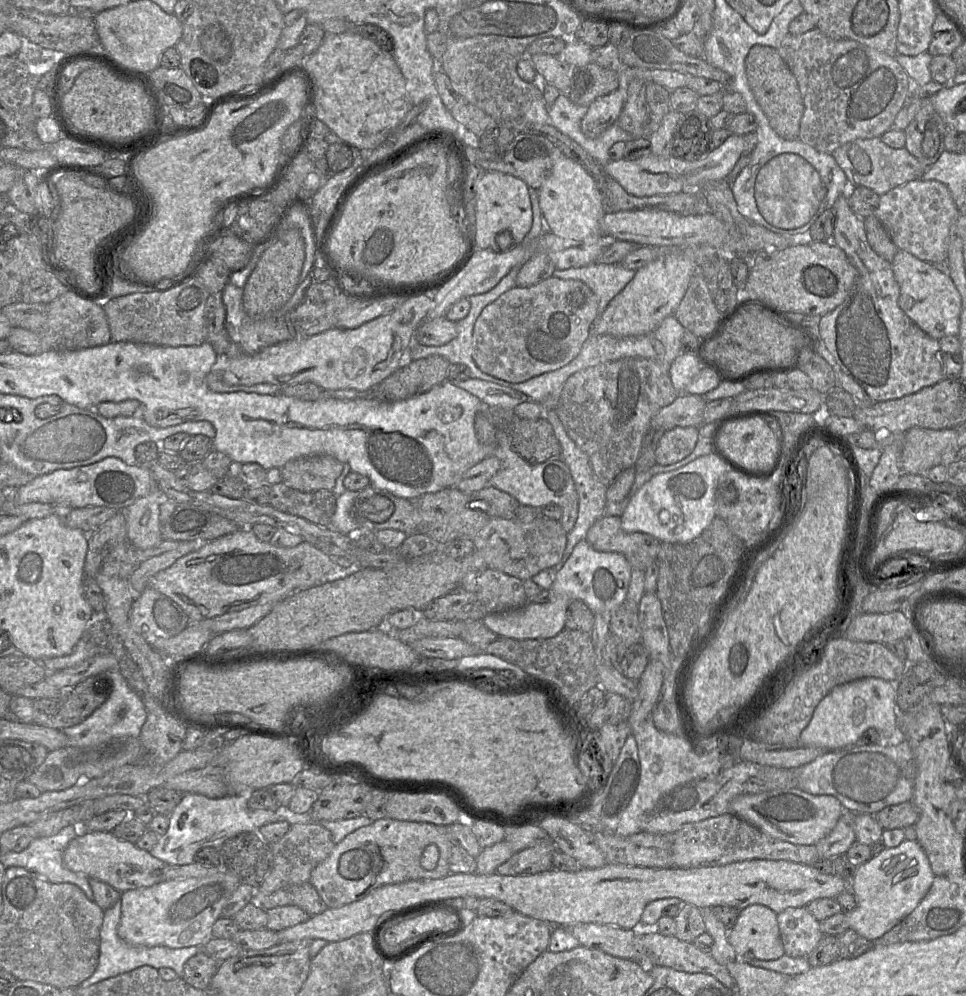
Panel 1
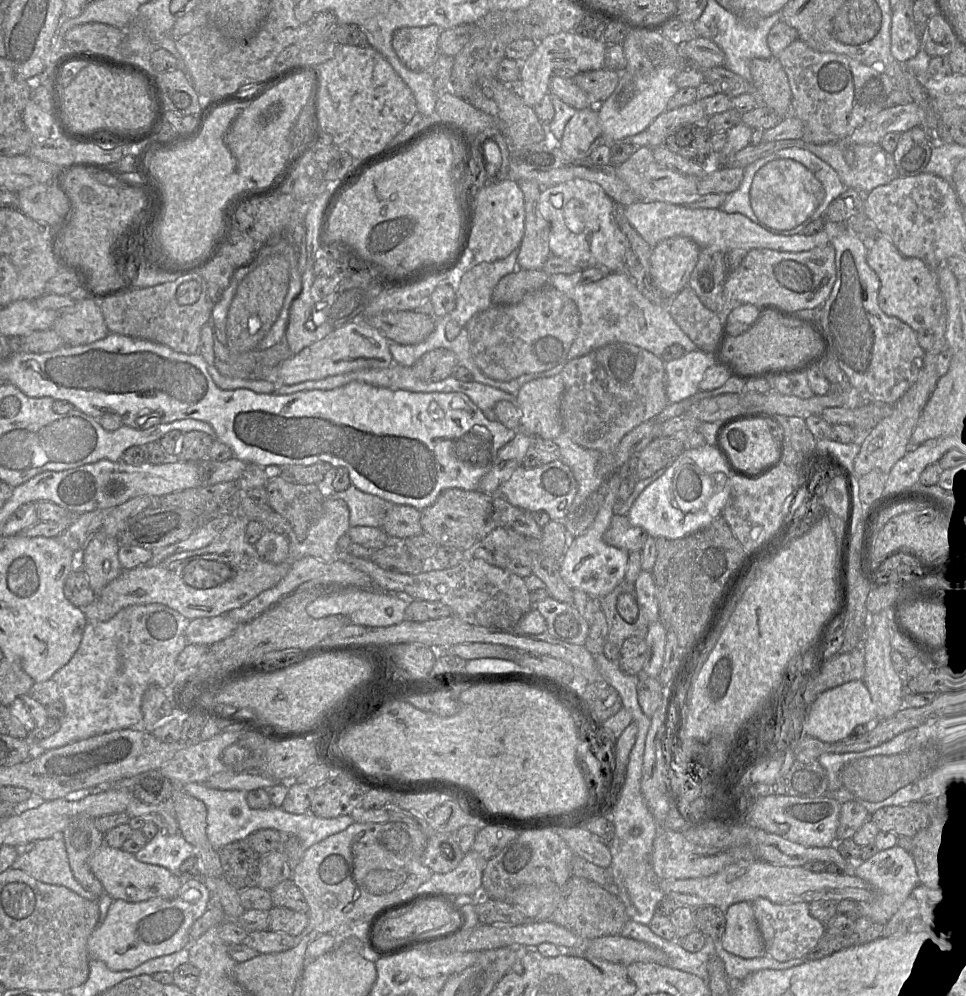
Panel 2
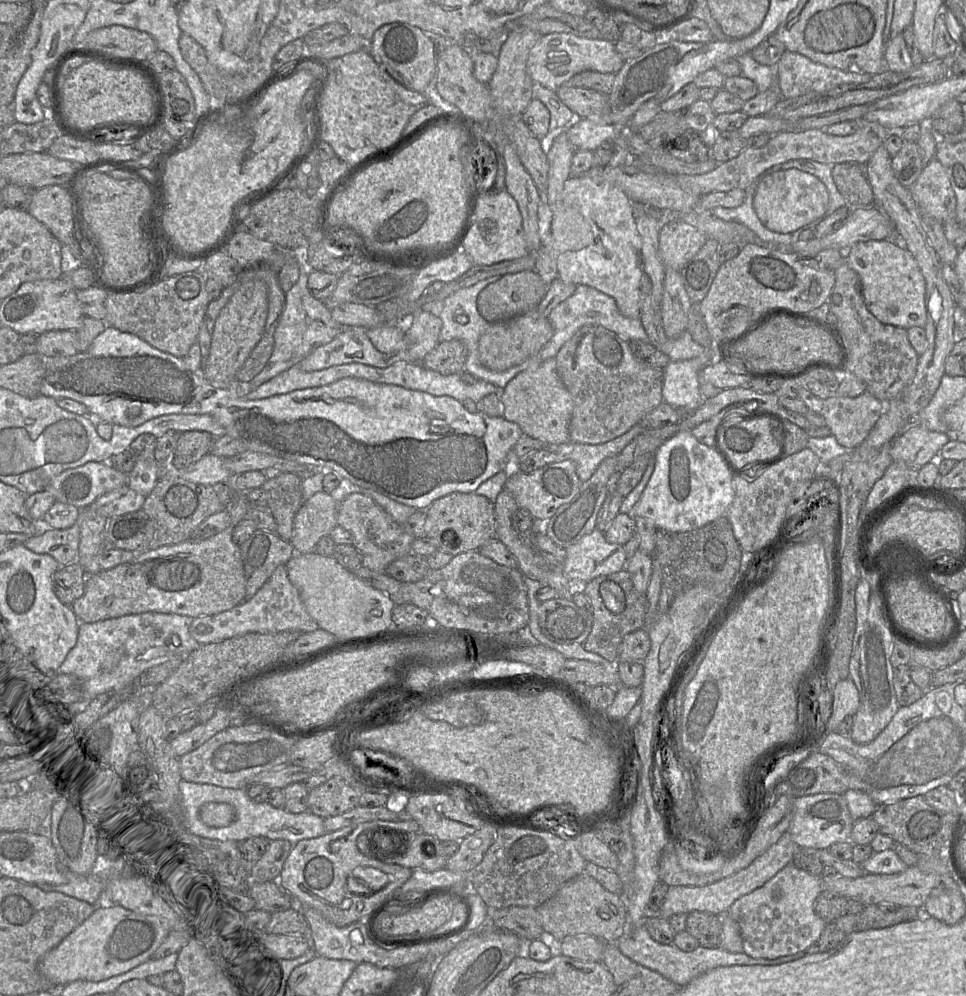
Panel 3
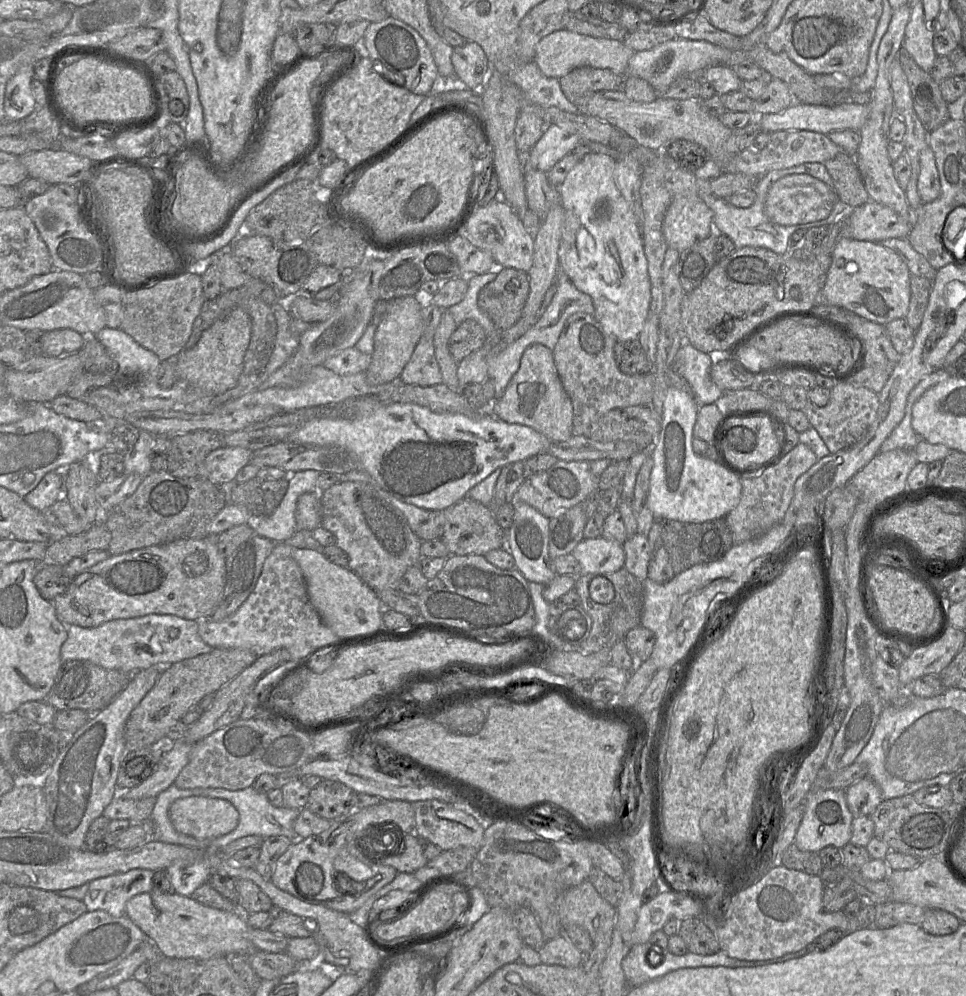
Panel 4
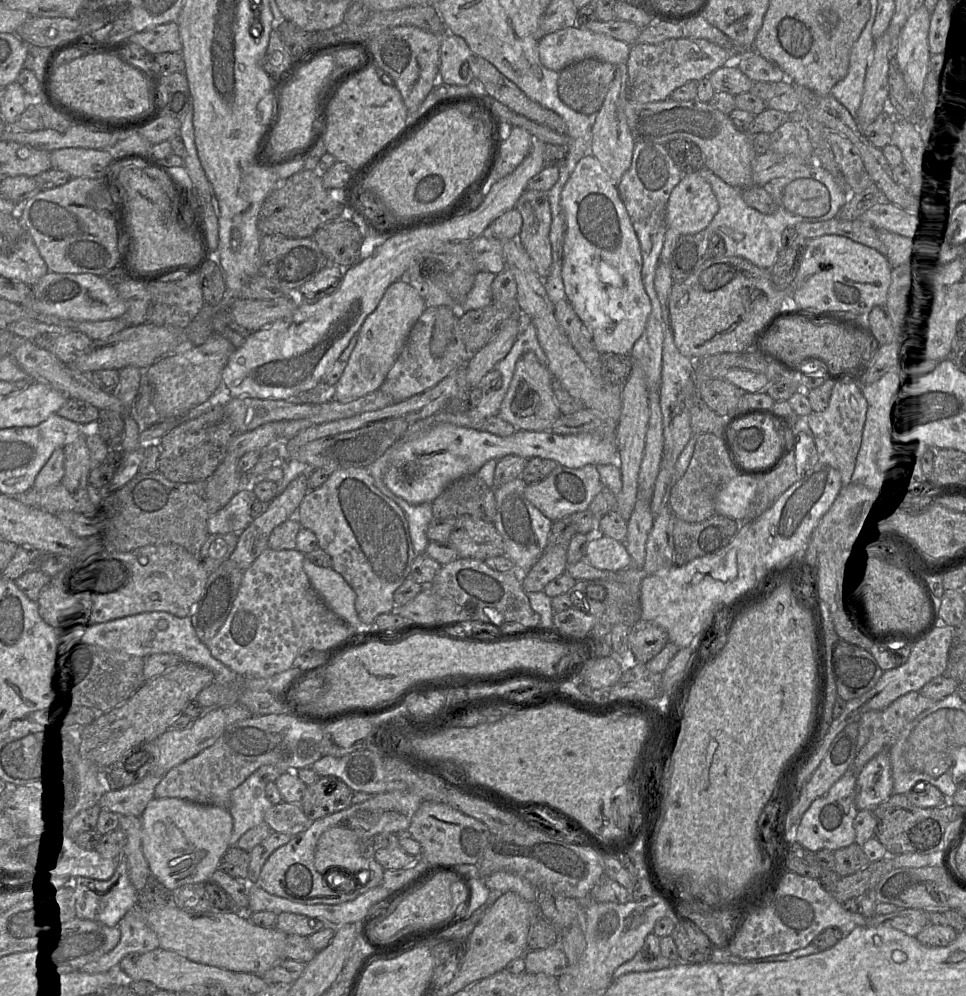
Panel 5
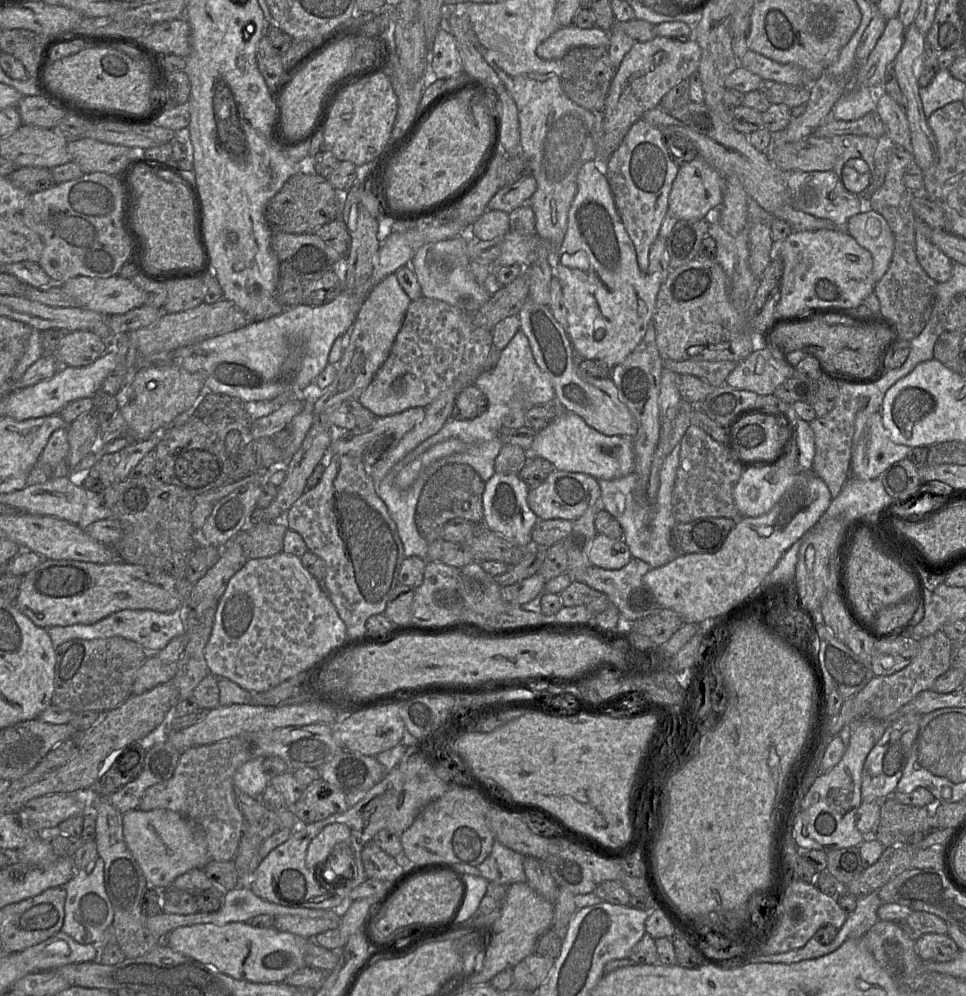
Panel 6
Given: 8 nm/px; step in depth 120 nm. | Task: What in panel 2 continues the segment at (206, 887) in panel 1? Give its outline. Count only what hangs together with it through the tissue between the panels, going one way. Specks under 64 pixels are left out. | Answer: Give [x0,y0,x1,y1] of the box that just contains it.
[88,879,211,971]

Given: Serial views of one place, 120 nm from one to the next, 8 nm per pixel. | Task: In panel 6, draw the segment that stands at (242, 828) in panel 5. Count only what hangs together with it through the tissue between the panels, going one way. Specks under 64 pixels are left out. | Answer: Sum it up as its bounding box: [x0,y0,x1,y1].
[234,757,270,798]

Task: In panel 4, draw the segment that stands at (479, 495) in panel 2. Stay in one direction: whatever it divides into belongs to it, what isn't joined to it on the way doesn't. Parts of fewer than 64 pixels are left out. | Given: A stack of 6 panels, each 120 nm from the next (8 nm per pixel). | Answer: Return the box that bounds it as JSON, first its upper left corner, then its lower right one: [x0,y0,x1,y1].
[440,497,505,555]

